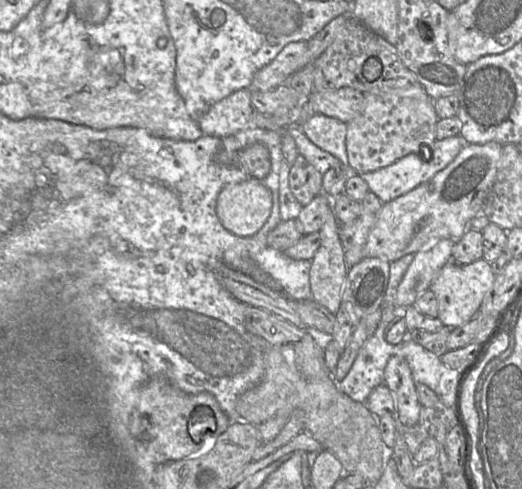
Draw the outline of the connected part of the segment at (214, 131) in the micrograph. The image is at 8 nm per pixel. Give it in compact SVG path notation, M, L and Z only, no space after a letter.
M251 88L226 95L200 119L203 134L212 139L223 139L242 131L256 128L251 117L254 112Z

